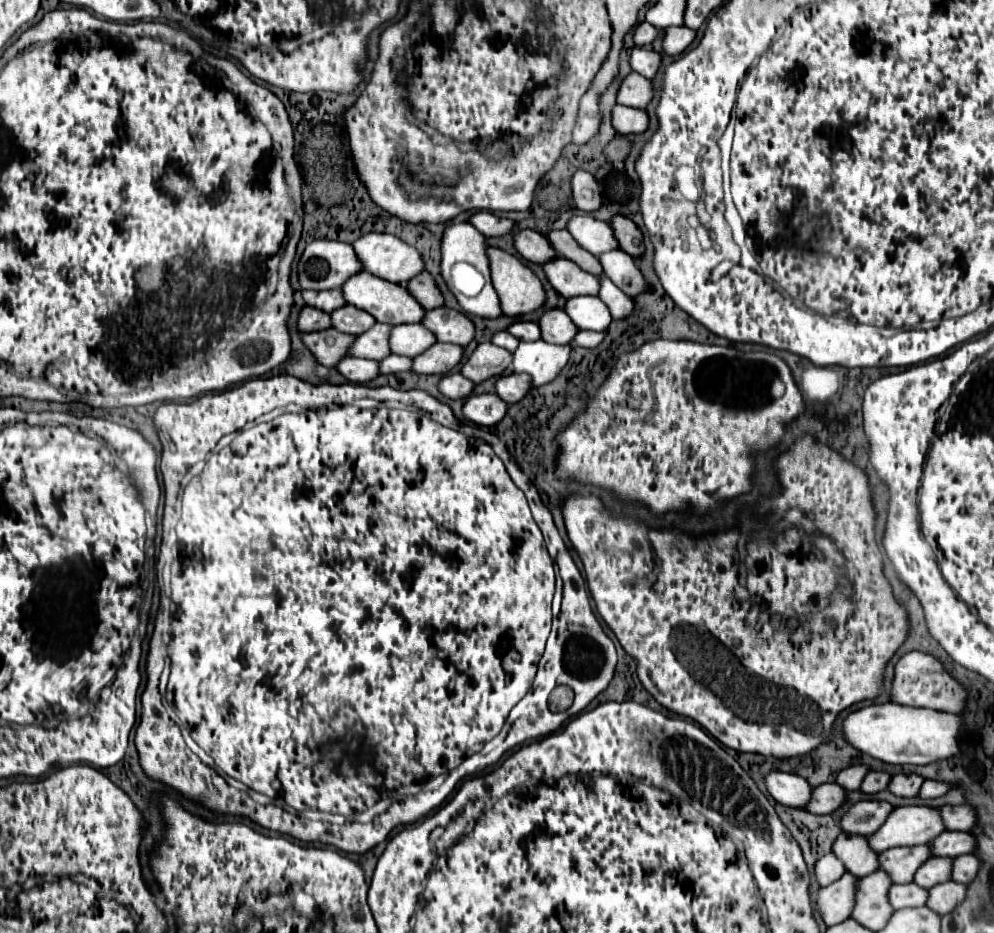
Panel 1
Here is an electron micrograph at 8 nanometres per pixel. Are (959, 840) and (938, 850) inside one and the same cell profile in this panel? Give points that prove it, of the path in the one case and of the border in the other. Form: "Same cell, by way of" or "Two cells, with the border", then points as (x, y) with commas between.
Same cell, by way of (951, 843), (944, 850)

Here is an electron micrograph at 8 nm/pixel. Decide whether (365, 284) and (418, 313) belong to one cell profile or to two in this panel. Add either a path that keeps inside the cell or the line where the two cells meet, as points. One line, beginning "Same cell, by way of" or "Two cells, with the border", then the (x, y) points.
Same cell, by way of (390, 303)

